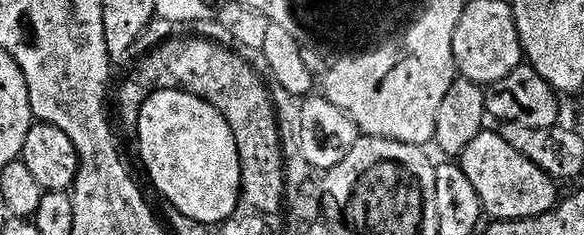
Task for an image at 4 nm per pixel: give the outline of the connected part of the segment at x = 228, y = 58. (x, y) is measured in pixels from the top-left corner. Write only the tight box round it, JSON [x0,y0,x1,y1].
[113,35,283,199]

